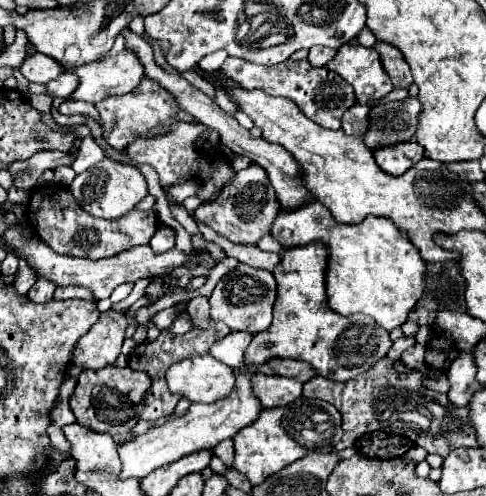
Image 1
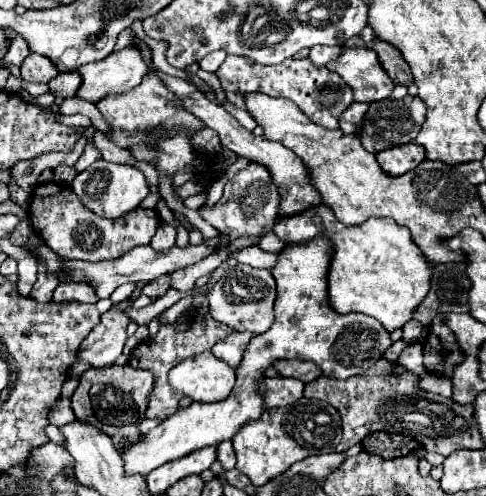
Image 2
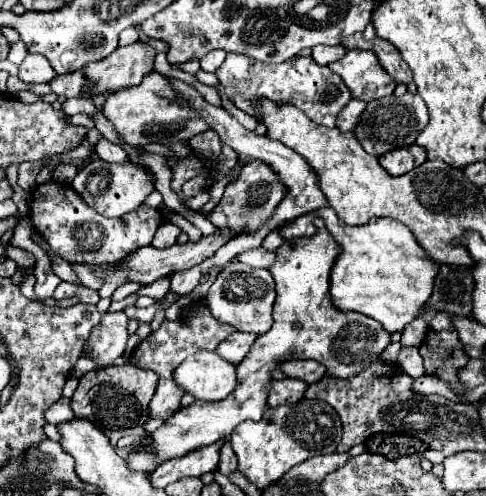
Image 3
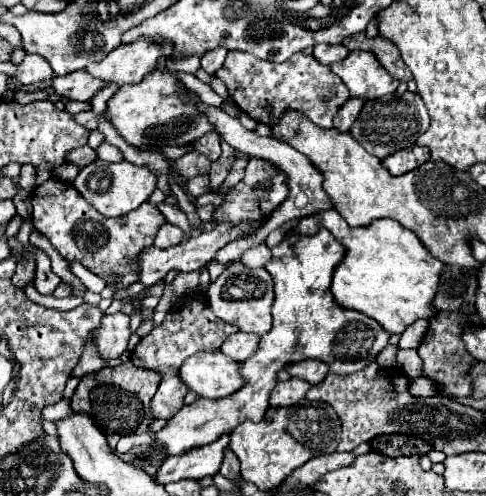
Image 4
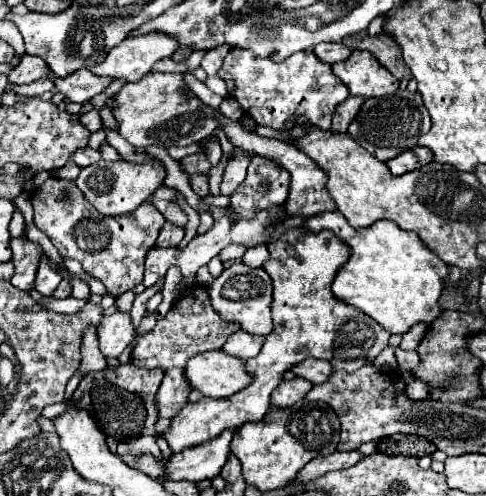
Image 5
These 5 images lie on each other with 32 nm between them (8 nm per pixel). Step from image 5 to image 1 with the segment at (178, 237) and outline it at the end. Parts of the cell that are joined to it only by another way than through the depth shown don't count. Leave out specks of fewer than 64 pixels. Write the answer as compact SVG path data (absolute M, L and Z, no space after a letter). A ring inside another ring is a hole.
M158 228L156 230L156 234L154 234L154 238L150 240L150 248L154 250L154 252L166 252L166 250L170 250L174 246L174 232L170 230L170 228Z

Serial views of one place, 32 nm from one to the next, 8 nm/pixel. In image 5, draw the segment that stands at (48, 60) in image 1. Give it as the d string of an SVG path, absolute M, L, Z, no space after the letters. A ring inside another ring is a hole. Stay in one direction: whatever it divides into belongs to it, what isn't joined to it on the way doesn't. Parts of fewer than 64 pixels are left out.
M24 56L20 60L20 64L12 70L12 74L8 76L8 80L12 84L32 84L36 80L48 78L52 70L48 68L48 64L44 64L44 60L40 56Z

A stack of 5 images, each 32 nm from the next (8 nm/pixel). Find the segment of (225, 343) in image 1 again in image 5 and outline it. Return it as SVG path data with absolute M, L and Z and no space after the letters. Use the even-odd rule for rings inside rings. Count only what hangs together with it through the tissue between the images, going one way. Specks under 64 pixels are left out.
M238 330L226 340L222 350L228 352L228 356L234 356L234 358L240 358L240 360L248 360L248 358L252 358L252 356L256 356L260 352L262 342L264 342L262 336Z

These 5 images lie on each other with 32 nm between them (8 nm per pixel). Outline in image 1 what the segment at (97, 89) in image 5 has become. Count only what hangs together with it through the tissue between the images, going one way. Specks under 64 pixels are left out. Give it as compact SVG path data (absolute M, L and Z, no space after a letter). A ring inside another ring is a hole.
M64 72L60 78L50 80L46 84L46 94L54 96L54 98L66 98L76 90L76 84L78 84L76 74L74 72Z

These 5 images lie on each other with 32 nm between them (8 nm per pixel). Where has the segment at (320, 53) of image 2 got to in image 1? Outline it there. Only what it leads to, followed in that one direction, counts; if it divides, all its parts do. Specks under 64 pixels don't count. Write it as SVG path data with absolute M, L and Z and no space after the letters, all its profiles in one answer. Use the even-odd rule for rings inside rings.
M316 46L316 48L310 48L308 52L308 62L312 66L324 66L326 62L330 62L336 54L336 48L324 48L324 46Z

